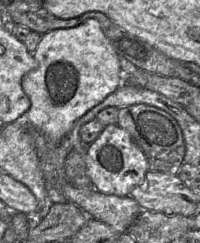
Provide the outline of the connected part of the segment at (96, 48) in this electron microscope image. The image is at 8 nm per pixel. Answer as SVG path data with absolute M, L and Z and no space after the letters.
M95 18L71 28L54 29L42 34L33 55L36 67L22 78L22 88L31 103L23 121L37 128L52 142L61 141L72 130L76 120L115 92L124 81L119 56Z

